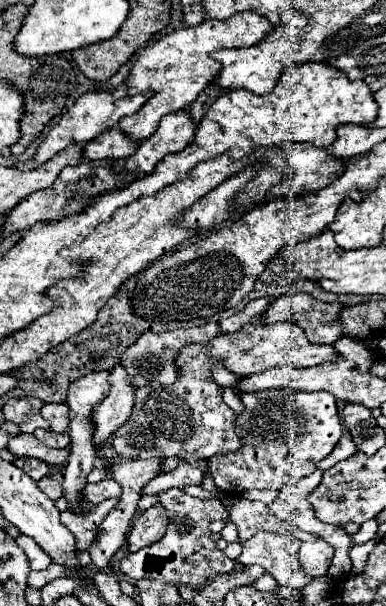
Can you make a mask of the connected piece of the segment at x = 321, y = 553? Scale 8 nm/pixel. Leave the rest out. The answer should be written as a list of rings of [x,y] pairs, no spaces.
[[[323,539],[301,543],[297,559],[307,577],[323,577],[331,565],[333,547],[327,545]]]

